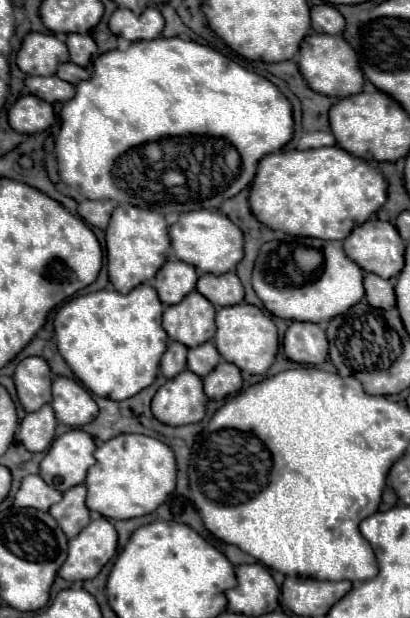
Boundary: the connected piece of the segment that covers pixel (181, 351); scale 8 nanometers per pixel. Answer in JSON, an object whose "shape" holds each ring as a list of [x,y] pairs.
{"shape":[[[171,341],[161,359],[161,373],[167,379],[173,379],[179,371],[185,371],[185,369],[187,369],[187,347],[177,341]]]}

